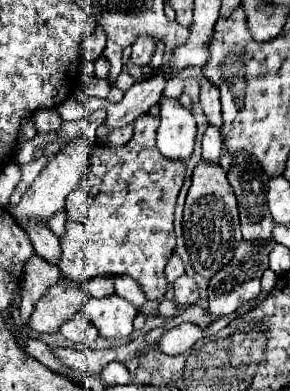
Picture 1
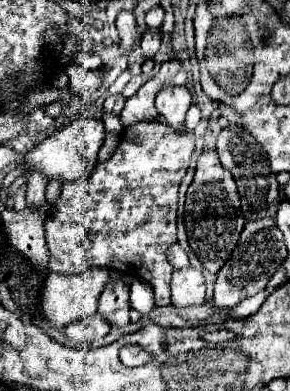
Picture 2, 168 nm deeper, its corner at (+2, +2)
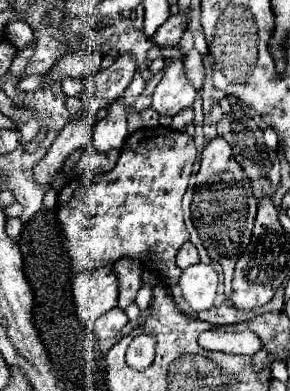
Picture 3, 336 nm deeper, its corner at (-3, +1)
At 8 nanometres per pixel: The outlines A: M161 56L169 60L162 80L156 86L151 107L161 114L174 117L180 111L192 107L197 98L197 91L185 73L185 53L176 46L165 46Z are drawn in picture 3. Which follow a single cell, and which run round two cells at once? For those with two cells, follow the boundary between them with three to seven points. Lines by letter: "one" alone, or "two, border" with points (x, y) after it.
A: one

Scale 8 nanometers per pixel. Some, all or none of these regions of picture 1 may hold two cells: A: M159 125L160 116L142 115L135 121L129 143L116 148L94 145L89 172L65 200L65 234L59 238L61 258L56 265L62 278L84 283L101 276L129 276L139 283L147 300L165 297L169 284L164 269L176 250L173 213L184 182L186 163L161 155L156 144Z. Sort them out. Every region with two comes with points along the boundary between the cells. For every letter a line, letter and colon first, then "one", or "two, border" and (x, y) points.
A: one

